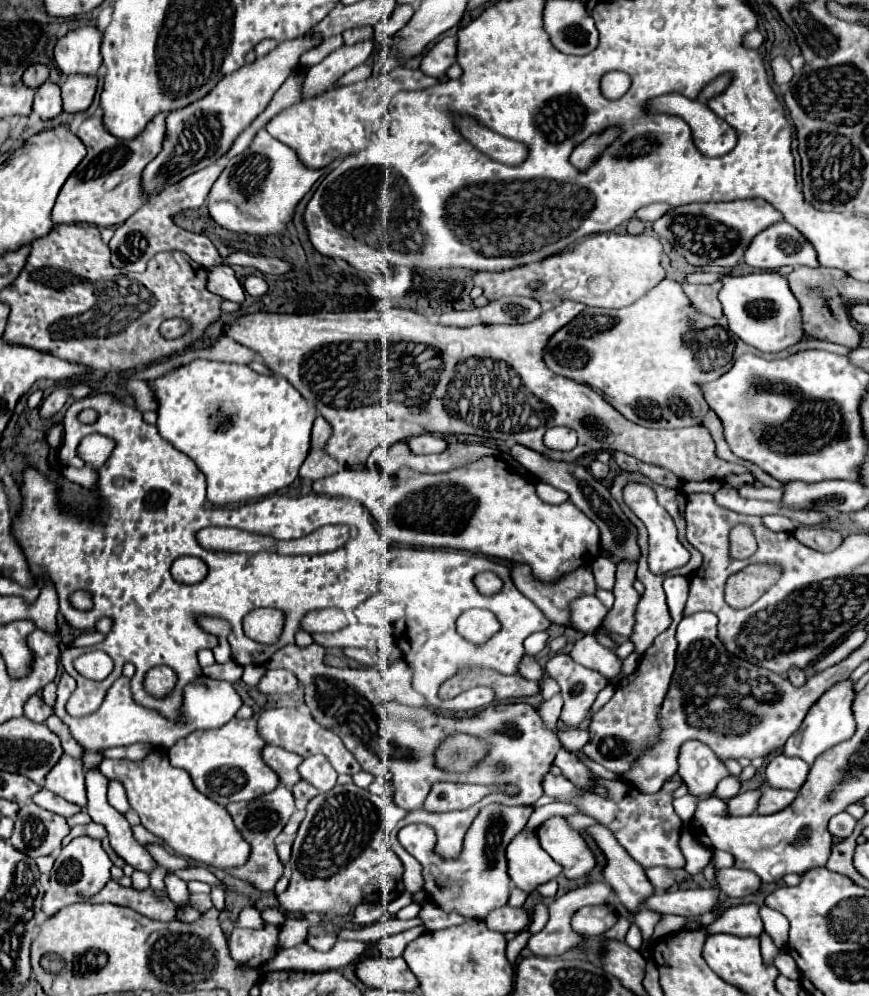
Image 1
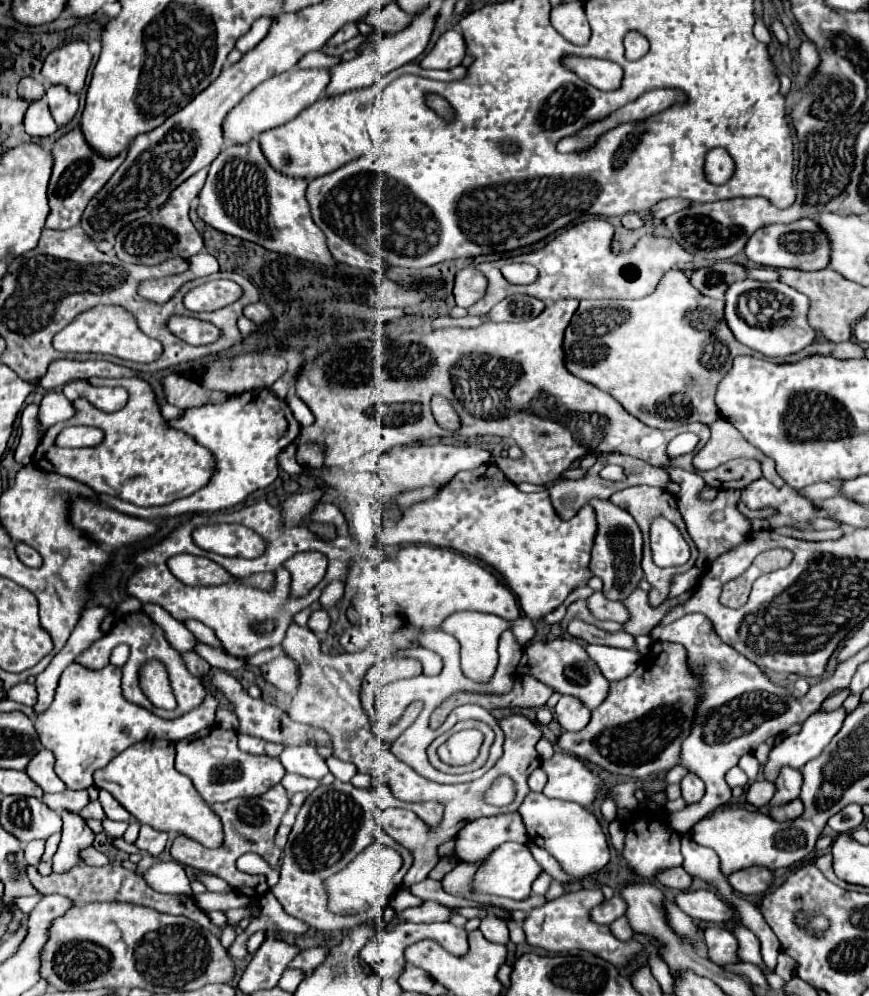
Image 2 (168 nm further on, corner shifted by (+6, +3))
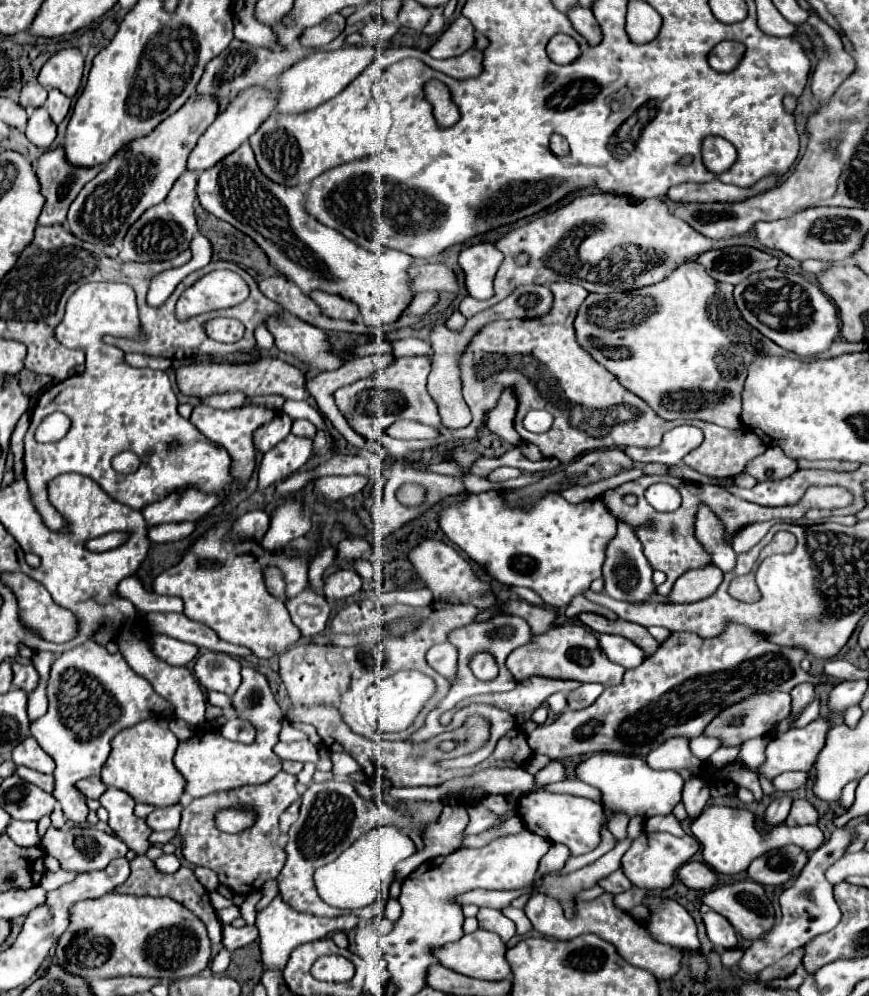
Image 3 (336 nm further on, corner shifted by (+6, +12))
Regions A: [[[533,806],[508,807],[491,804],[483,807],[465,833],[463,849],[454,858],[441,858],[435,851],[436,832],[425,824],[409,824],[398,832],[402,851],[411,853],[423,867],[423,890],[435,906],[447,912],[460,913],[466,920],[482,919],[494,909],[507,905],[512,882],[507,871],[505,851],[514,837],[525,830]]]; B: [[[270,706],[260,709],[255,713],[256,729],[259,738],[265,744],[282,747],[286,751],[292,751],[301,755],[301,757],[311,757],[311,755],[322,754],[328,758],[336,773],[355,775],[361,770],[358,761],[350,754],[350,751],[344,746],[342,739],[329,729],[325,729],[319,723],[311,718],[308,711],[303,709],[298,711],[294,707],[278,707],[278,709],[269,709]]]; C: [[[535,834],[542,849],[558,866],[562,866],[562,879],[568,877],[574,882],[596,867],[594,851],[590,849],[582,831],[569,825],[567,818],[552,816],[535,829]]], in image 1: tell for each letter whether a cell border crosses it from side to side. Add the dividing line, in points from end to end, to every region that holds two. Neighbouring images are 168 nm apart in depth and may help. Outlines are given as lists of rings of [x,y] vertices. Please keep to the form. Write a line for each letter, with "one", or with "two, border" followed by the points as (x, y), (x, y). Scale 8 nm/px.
A: one
B: one
C: one

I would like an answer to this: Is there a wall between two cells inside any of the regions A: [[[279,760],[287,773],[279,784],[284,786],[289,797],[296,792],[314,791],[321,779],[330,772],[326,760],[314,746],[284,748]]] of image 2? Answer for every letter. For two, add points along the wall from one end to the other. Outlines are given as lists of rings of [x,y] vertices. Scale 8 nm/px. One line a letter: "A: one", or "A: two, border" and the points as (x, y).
A: two, border (287, 773), (299, 773), (305, 777), (312, 777), (319, 782)

